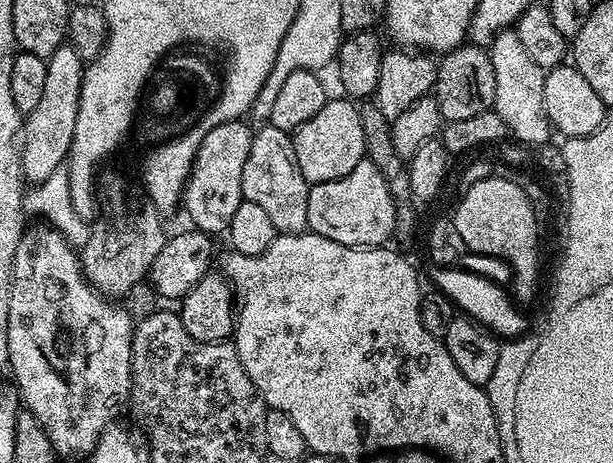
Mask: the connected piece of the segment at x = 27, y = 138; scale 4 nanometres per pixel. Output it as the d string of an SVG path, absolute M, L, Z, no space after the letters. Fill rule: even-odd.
M67 42L56 49L53 56L47 59L46 65L48 66L48 75L44 81L44 91L40 97L40 103L36 105L36 110L25 113L20 133L22 174L30 182L49 178L52 174L56 174L58 168L67 163L72 146L72 134L76 134L76 110L80 110L80 86L84 71L84 62L80 58L80 54L76 54L76 50Z

